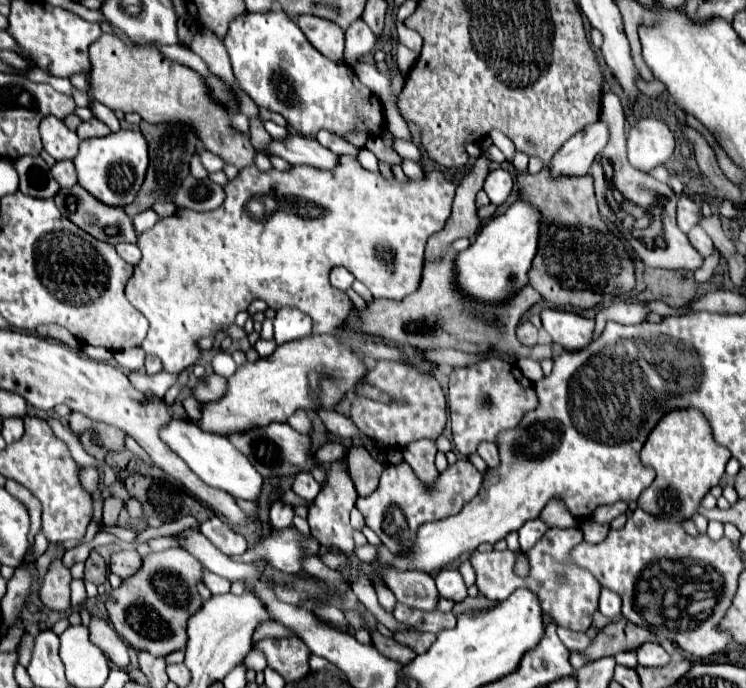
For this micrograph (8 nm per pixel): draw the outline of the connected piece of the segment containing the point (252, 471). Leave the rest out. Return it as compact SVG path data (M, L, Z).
M172 416L170 422L160 428L160 438L208 486L224 490L234 498L244 498L244 500L258 498L262 490L262 476L256 472L256 468L252 468L248 458L244 458L244 454L240 454L240 450L236 450L232 442L228 442L226 436L200 430L194 422L188 422L186 416Z

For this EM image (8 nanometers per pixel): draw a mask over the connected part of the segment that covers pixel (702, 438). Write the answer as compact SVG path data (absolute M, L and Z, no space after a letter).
M676 408L664 414L654 426L640 458L646 466L656 470L654 482L638 498L640 508L666 520L686 520L692 518L708 490L720 482L730 452L714 440L710 424L698 408Z

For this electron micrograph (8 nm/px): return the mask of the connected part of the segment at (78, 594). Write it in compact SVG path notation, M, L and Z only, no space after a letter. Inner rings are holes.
M74 580L72 582L72 608L80 608L86 600L86 590L84 590L84 582L82 580Z

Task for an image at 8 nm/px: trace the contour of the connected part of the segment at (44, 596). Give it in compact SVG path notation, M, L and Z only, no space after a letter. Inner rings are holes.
M60 558L54 560L40 588L42 604L58 612L68 610L70 608L70 582L72 582L70 570L60 562Z

